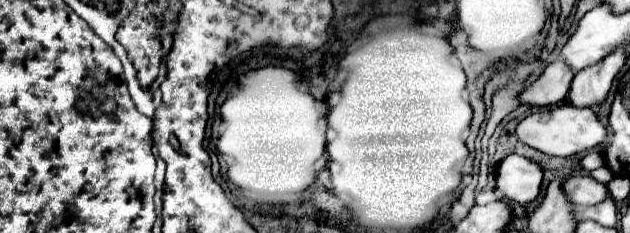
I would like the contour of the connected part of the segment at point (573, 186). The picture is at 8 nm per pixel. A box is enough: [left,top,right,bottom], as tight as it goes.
[564,176,610,206]

